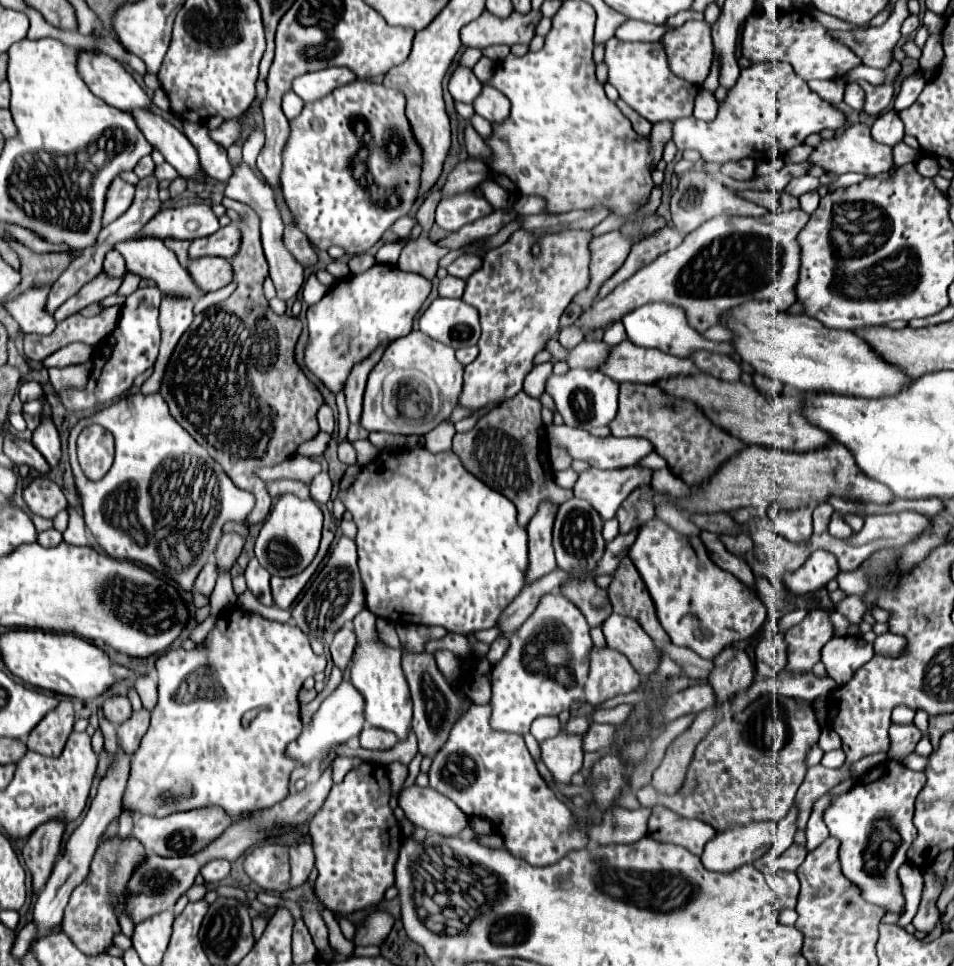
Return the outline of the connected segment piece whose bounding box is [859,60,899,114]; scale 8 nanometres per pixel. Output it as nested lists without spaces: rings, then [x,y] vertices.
[[[893,60],[893,64],[887,68],[887,82],[883,86],[871,86],[869,82],[859,82],[859,86],[865,92],[863,112],[881,114],[889,106],[889,102],[893,100],[893,78],[897,72],[899,72],[899,62]]]

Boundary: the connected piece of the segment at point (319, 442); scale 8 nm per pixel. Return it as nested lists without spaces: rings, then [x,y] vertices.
[[[319,432],[313,440],[307,440],[307,442],[303,442],[303,444],[301,444],[301,446],[297,448],[297,454],[307,456],[307,458],[317,458],[317,456],[321,456],[321,454],[325,452],[325,448],[327,448],[329,440],[331,440],[331,434]]]

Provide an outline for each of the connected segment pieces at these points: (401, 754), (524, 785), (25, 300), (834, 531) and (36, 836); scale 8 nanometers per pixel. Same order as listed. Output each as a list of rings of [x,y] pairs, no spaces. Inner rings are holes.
[[[409,734],[409,738],[405,742],[399,742],[391,750],[386,751],[372,751],[362,747],[353,749],[346,744],[336,746],[334,750],[338,755],[344,754],[349,757],[359,757],[363,761],[372,761],[383,765],[389,765],[392,762],[401,762],[401,764],[409,766],[409,762],[417,754],[417,738],[413,734]]]
[[[473,704],[453,726],[447,744],[433,758],[431,788],[451,798],[467,816],[489,818],[495,826],[505,822],[505,848],[531,866],[551,866],[571,850],[585,848],[587,836],[569,832],[571,810],[539,776],[523,736],[497,732],[489,720],[491,706]]]
[[[31,288],[17,300],[3,302],[3,306],[9,310],[11,316],[13,316],[13,308],[19,308],[15,320],[19,322],[19,326],[25,334],[43,334],[45,336],[55,330],[57,324],[55,324],[53,316],[49,316],[43,310],[47,294],[49,294],[49,288]]]
[[[833,518],[833,520],[831,520],[829,532],[831,532],[831,536],[835,536],[835,538],[851,538],[851,536],[853,536],[853,530],[851,530],[845,522],[841,522],[839,518]]]
[[[51,820],[41,824],[33,830],[33,834],[27,838],[23,848],[23,860],[33,876],[33,890],[37,892],[41,886],[45,886],[49,872],[59,856],[61,838],[65,832],[63,820]]]

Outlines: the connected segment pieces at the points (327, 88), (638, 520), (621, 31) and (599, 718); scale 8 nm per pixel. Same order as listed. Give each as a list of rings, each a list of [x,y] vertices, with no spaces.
[[[325,68],[317,72],[307,72],[293,80],[293,92],[301,96],[305,102],[313,102],[335,90],[337,86],[343,86],[347,82],[355,80],[355,74],[347,68]]]
[[[639,486],[633,490],[625,502],[621,504],[621,510],[617,510],[619,520],[619,534],[629,534],[637,530],[645,520],[655,516],[653,512],[653,488],[651,486]]]
[[[627,20],[617,28],[615,36],[625,42],[655,42],[655,40],[661,40],[663,34],[667,34],[671,30],[675,30],[675,28],[673,26],[651,26],[647,22]]]
[[[621,704],[617,708],[611,708],[611,710],[595,710],[591,714],[591,722],[597,722],[597,724],[623,724],[625,718],[629,716],[629,710],[631,706],[629,704]]]

